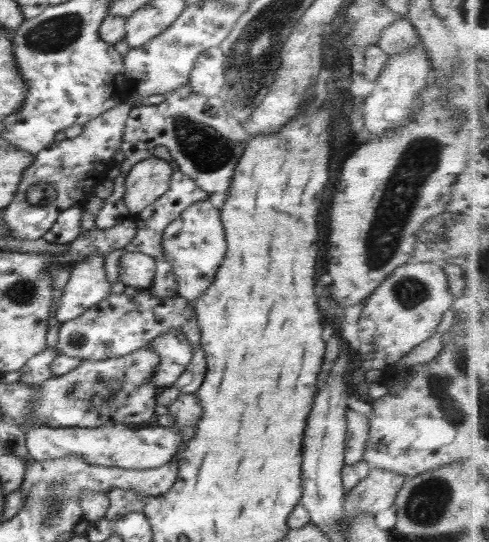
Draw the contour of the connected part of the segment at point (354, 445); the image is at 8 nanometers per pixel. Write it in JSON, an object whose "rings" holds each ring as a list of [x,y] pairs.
{"rings":[[[348,409],[344,463],[352,466],[363,461],[363,452],[369,437],[369,420],[361,413]]]}

